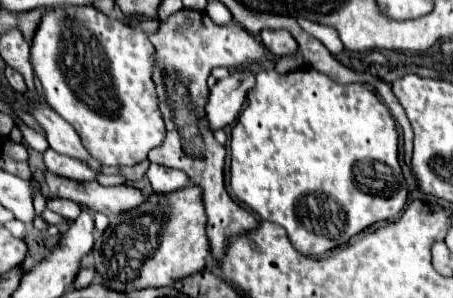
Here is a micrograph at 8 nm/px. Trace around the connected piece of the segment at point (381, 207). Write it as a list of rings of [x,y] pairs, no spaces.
[[[314,68],[290,74],[278,74],[276,70],[256,74],[256,88],[248,94],[246,106],[232,128],[230,150],[230,186],[236,198],[260,220],[280,224],[304,256],[320,256],[346,244],[370,224],[398,216],[406,204],[408,190],[398,164],[396,122],[378,94],[360,82],[336,84]]]

